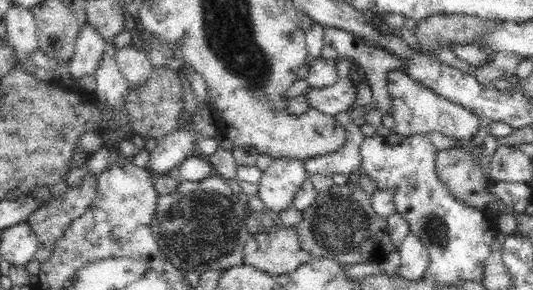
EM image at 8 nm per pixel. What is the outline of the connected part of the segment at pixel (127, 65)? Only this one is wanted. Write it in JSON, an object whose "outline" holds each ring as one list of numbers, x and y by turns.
{"outline":[[132,45,117,48,114,56,120,73,130,87,146,84,153,68,153,60,148,54]]}

